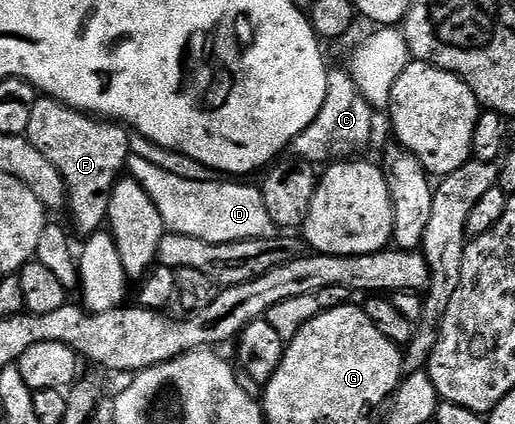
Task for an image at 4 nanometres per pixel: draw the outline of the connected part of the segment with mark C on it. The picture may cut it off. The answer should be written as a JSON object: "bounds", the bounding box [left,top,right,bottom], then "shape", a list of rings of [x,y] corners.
{"bounds":[290,68,375,165],"shape":[[[330,68],[327,77],[327,97],[324,98],[323,108],[311,123],[290,144],[290,152],[298,158],[314,165],[330,162],[341,145],[363,145],[373,135],[373,118],[375,112],[369,102],[359,93],[358,86],[344,68]]]}

